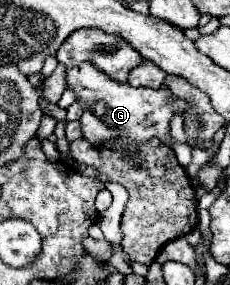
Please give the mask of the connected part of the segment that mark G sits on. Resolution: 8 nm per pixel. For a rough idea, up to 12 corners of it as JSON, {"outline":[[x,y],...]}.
{"outline":[[91,64],[69,70],[93,146],[117,138],[173,148],[191,110],[167,88],[133,88]]}

